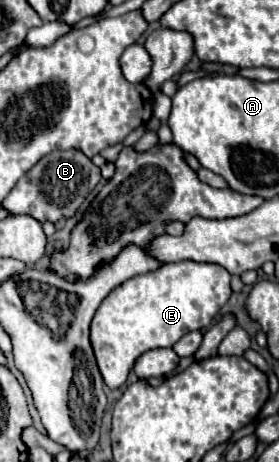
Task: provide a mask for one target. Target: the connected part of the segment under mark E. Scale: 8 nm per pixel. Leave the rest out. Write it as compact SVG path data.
M179 261L179 263L165 263L151 273L135 275L135 277L123 281L123 285L117 285L103 299L103 303L99 305L99 309L93 317L93 323L91 323L91 345L93 345L97 365L99 365L99 371L105 379L105 383L111 389L121 387L127 381L127 375L133 369L135 359L141 353L145 353L149 349L157 349L157 347L173 347L183 335L197 331L197 329L199 331L207 329L211 325L211 321L215 319L215 315L219 313L219 309L231 297L229 281L231 281L231 275L221 265Z

